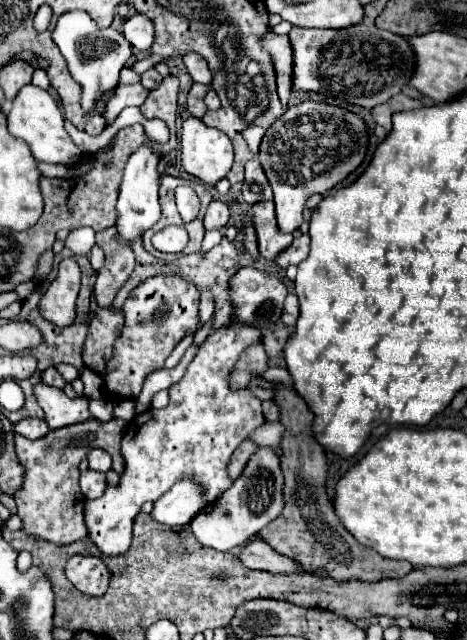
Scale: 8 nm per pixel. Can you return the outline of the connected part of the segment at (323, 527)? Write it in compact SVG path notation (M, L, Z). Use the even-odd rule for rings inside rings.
M275 384L275 404L281 408L281 424L285 426L285 436L281 438L281 470L285 478L285 506L281 516L267 524L257 536L263 538L273 550L291 560L297 560L305 572L325 570L329 578L337 582L363 580L377 582L385 578L403 578L411 572L411 564L405 560L387 560L379 556L375 550L361 546L341 524L339 516L333 510L333 502L327 496L325 480L327 480L327 458L323 448L311 438L313 416L305 404L305 400L295 394L291 388L283 384ZM299 498L299 504L297 504Z

